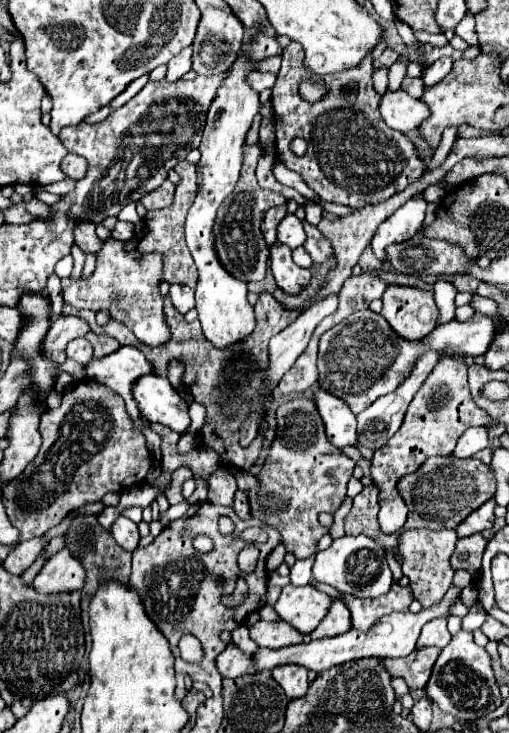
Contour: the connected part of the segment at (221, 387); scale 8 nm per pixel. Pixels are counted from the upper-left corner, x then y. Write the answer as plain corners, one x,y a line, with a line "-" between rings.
261,293
259,301
255,305
255,315
257,315
255,331
245,341
233,345
233,349
221,349
221,351
213,343
205,341
205,335
201,333
201,323
199,321
193,321
193,323
185,321
185,317
173,307
169,295
165,297
165,321
169,321
171,337
165,345
159,345
157,349
137,341
135,333
127,325
121,325
121,321
109,319
107,325
103,325
103,327
97,325
93,311
79,311
79,309
73,309
71,305
63,305
61,315
81,317
89,323
93,333
97,333
97,335
109,333
121,345
137,347
153,363
153,367
157,369
155,371
157,375
167,375
167,365
169,365
171,359
183,361
183,365
185,365
183,383
189,387
189,391
193,395
193,401
201,403
207,409
207,425
201,429
201,439
205,441
205,445
209,449
215,449
219,453
219,457
225,465
231,465
237,471
251,471
255,459
261,453
261,429
259,429
259,435
255,437
255,441
249,447
239,445
239,429
241,429
243,421
247,419
247,415
249,415
251,397
259,397
259,391
263,389
261,377
265,375
265,369
267,369
269,339
273,335
277,335
279,331
283,331
287,325
291,325
299,317
297,311
287,311
269,293

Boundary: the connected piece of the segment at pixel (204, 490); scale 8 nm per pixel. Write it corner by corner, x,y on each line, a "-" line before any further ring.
195,479
196,489
192,496
189,497
190,504
204,502
207,500
208,488
201,479

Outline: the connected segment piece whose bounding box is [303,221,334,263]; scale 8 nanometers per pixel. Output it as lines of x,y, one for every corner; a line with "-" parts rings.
303,221
303,223
305,223
305,231
307,231
307,241
303,243
305,251
311,255
311,259
315,263
325,263
330,256
334,255
331,242
322,236
315,236
315,227
309,225
307,221

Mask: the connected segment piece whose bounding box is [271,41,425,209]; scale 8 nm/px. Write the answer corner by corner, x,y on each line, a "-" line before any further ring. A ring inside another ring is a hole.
293,41
289,47
285,47
283,65
275,87
271,89
277,137
275,147
281,163
299,173
305,183
325,201
353,209
365,207
369,203
381,203
419,179
425,171
425,161
417,147
403,133
389,129
385,121
381,121
381,113
377,113
381,95
375,93
371,81
373,57
367,55
359,67
335,73
335,77
313,77
311,73
305,73
303,59
305,53
301,45
-
301,79
325,81
329,85
329,95
319,103
307,103
297,93
-
349,81
359,81
359,97
353,103
347,103
341,95
341,89
-
295,137
307,139
309,149
305,157
291,153
289,145

